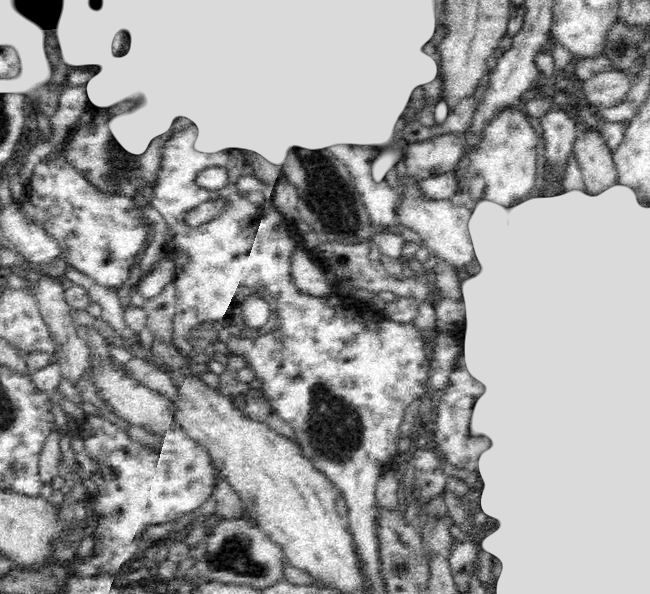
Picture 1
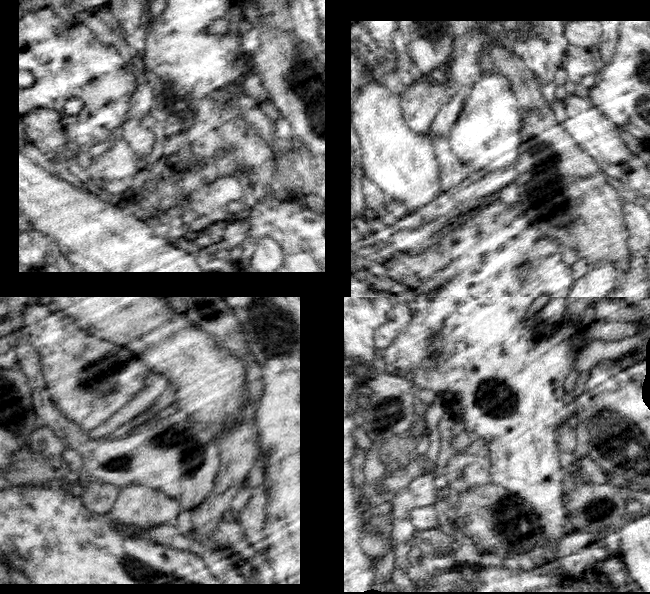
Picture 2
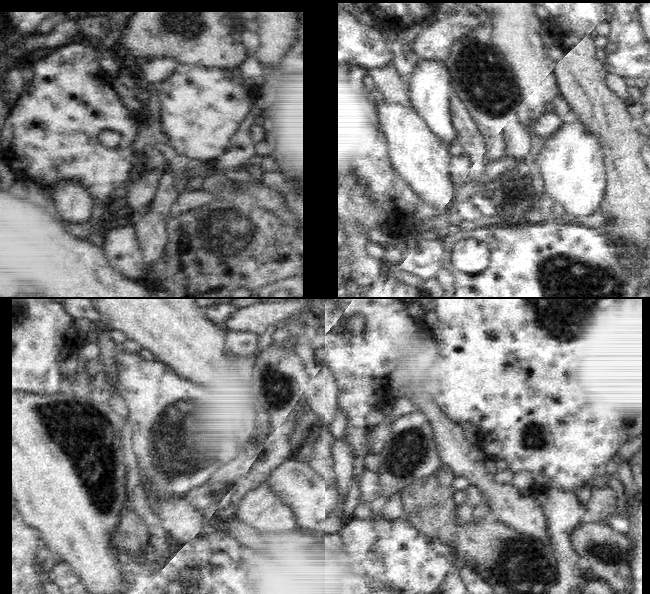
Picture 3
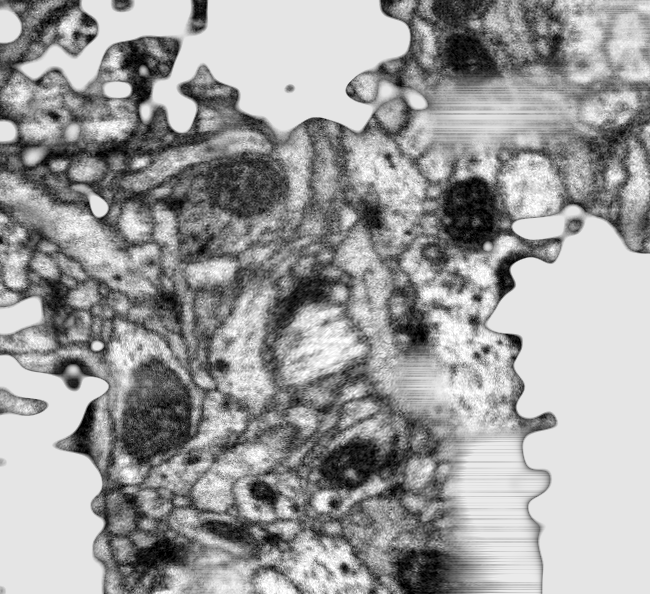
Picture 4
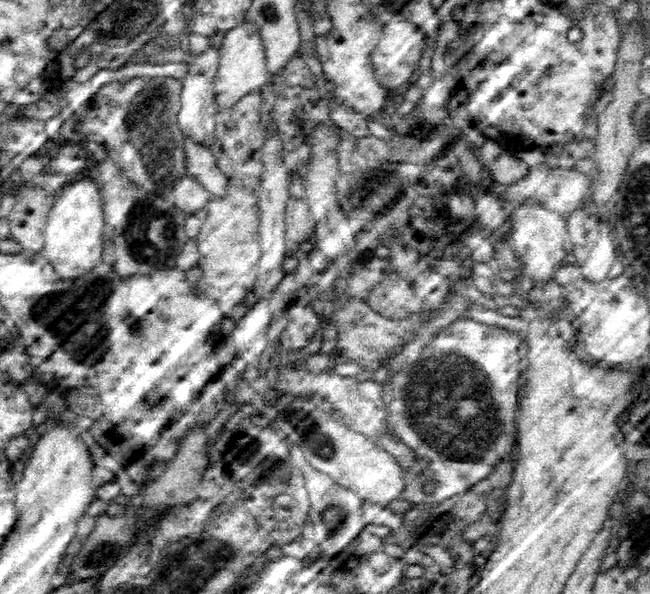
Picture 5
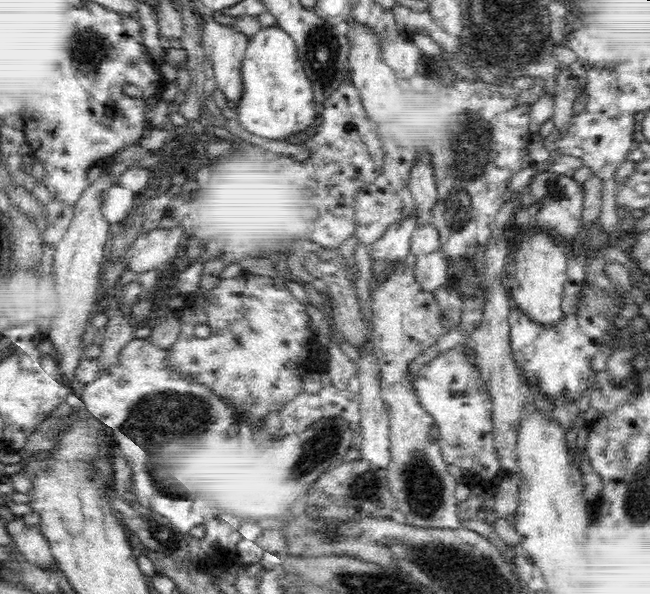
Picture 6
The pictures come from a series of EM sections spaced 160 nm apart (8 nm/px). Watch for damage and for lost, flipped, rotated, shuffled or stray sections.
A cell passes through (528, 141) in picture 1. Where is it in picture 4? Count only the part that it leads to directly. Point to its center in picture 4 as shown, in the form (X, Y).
(533, 194)

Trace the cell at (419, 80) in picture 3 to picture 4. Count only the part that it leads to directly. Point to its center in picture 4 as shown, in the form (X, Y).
(415, 138)

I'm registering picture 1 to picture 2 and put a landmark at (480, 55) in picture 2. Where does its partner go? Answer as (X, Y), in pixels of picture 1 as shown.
(497, 114)

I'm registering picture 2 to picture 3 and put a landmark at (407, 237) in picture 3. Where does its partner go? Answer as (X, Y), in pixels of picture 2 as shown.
(362, 212)

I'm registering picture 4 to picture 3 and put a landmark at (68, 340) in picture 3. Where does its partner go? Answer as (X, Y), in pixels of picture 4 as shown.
(54, 295)

